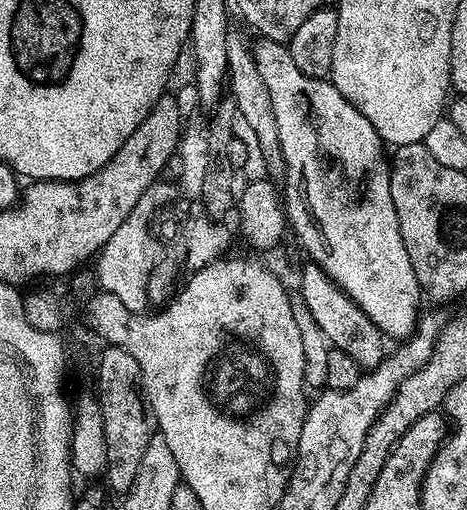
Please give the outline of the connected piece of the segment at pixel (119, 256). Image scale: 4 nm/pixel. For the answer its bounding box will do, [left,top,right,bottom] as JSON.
[96,183,170,315]

